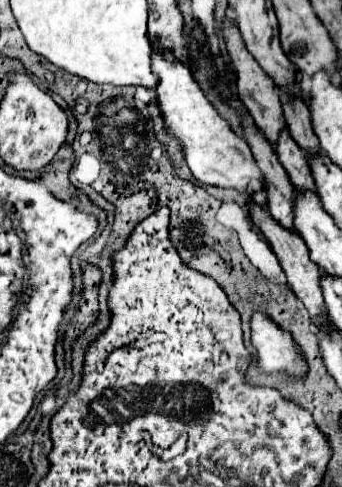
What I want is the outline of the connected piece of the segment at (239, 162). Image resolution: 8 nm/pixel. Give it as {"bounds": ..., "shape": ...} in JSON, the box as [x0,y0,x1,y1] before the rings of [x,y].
{"bounds":[151,40,263,194],"shape":[[[151,40],[151,70],[159,80],[159,84],[155,86],[155,94],[157,108],[165,124],[165,132],[181,148],[191,174],[203,184],[235,188],[249,194],[261,190],[263,176],[261,170],[255,166],[247,142],[229,130],[229,124],[217,114],[217,110],[205,98],[189,68],[175,60],[171,50],[165,50],[159,44],[155,44],[155,40]]]}

